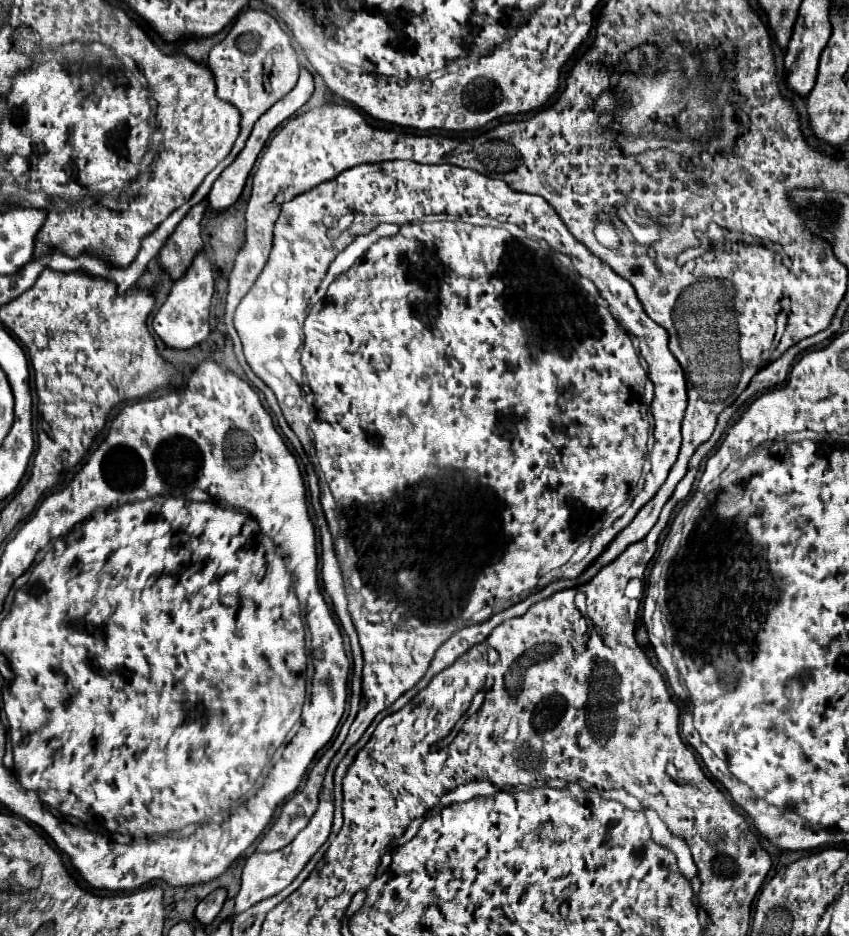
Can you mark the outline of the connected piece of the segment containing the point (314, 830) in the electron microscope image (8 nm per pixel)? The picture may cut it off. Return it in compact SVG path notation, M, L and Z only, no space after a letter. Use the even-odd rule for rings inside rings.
M389 160L389 162L379 162L379 164L377 164L377 162L375 162L375 164L361 164L361 166L353 166L353 168L347 168L347 170L345 170L345 172L341 172L341 174L339 174L339 176L337 176L337 178L333 178L333 180L327 180L327 182L321 182L321 184L319 184L319 186L315 186L315 188L313 188L313 190L309 190L309 192L303 192L303 194L299 194L299 196L295 196L295 198L293 198L293 200L289 200L289 202L285 202L285 204L281 204L281 212L279 212L279 218L277 218L277 222L275 222L275 230L273 230L273 250L271 250L271 256L269 256L269 260L267 260L267 266L265 266L265 268L263 268L263 272L261 272L261 276L259 276L259 278L257 278L257 282L255 282L255 284L253 284L253 286L251 286L251 290L249 290L249 292L247 292L247 294L245 294L245 296L243 296L243 300L241 300L241 302L239 302L239 306L237 306L237 310L235 310L235 318L233 318L233 322L235 322L235 324L237 324L237 334L239 334L239 338L241 338L241 342L243 342L243 352L245 352L245 358L247 358L247 362L249 362L249 366L251 366L251 368L253 368L253 372L255 372L255 374L259 374L259 378L261 378L261 380L263 380L263 382L265 382L265 384L267 384L267 386L269 386L269 388L271 388L271 390L273 390L273 392L275 392L275 396L277 396L277 400L279 400L279 406L281 406L281 412L283 412L283 416L285 416L285 420L287 420L287 424L289 424L289 426L291 426L291 428L293 428L293 432L295 432L295 434L297 434L297 438L299 438L299 440L301 440L301 444L303 444L303 448L305 448L305 452L307 452L307 454L309 454L309 452L311 452L311 448L313 448L313 447L314 447L314 450L315 450L315 455L316 455L316 457L317 457L317 460L318 460L318 464L314 464L314 466L315 466L315 469L316 469L316 472L317 472L317 475L318 475L318 479L319 479L319 486L320 486L320 483L321 483L321 485L323 485L323 484L327 484L327 485L328 485L328 487L329 487L329 488L330 488L330 491L331 491L331 492L329 492L329 490L327 490L327 488L323 488L323 490L321 490L321 506L323 506L323 512L325 512L325 518L327 518L327 522L329 522L329 526L331 526L331 530L333 530L333 532L335 532L335 530L339 530L339 518L337 518L337 512L335 512L335 502L337 502L337 510L339 510L339 512L341 512L341 518L343 518L343 530L345 530L345 538L347 538L347 548L349 548L349 562L351 562L351 566L349 566L349 568L347 568L347 569L345 569L345 571L344 571L344 573L342 573L342 574L343 574L343 579L344 579L344 583L345 583L345 591L346 591L346 594L347 594L347 598L348 598L348 610L349 610L349 612L351 612L351 618L353 618L353 624L355 624L355 628L357 628L357 634L359 634L359 642L361 642L361 648L362 648L362 654L363 654L363 658L365 658L365 666L363 666L363 671L362 671L362 698L361 698L361 703L360 703L360 708L359 708L359 714L357 714L357 718L355 718L355 722L353 722L353 724L351 724L351 728L349 728L349 734L347 734L347 738L345 738L345 742L343 742L343 746L341 746L341 748L339 748L339 752L337 752L337 754L335 754L335 756L333 756L333 760L331 760L331 764L329 764L329 770L327 770L327 774L325 774L325 782L323 782L323 790L321 790L321 802L319 802L319 808L317 808L317 814L315 814L315 816L313 816L313 818L311 818L311 824L309 824L309 826L307 826L307 828L305 828L305 830L301 830L301 834L297 834L297 838L295 838L295 840L293 840L293 842L291 842L291 844L289 844L289 846L285 846L285 848L281 848L281 850L279 850L279 852L271 852L271 854L263 854L263 852L255 852L255 854L251 854L251 856L249 856L249 858L247 858L247 862L245 862L245 866L243 866L243 874L241 874L241 890L239 890L239 894L237 894L237 896L235 896L235 914L241 914L241 912L243 912L243 910L247 910L247 908L251 908L251 906L253 906L253 904L257 904L257 902L261 902L261 900L265 900L265 898L271 898L271 896L275 896L275 894L279 894L279 892L281 892L281 890L283 890L283 888L287 888L287 886L289 886L289 884L291 884L291 882L293 882L293 880L295 880L295 878L297 878L297 874L299 874L299 872L301 872L301 870L303 870L303 866L305 866L305 862L309 862L309 858L311 858L311 856L313 856L313 854L315 854L315 852L317 852L317 850L319 850L319 848L321 848L321 846L323 846L323 842L325 842L325 840L327 840L327 836L329 836L329 832L331 832L331 822L333 822L333 772L335 772L335 768L337 768L337 764L339 764L339 760L341 760L341 758L343 758L343 756L345 756L345 752L347 752L347 750L349 750L349 748L351 748L351 746L353 746L353 744L355 744L355 742L357 742L357 740L359 740L359 738L361 738L361 736L363 736L363 732L365 732L365 730L367 730L367 726L369 726L369 724L371 724L371 722L373 722L373 718L375 718L375 716L377 716L377 714L379 714L379 712L381 712L381 710L385 710L385 708L389 708L389 706L391 706L391 704L393 704L393 702L395 702L395 700L397 700L397 698L399 698L399 696L401 696L401 694L405 694L405 692L407 692L407 690L409 690L409 688L413 688L413 686L415 686L415 684L417 684L417 682L419 682L419 680L421 680L421 678L423 678L423 674L425 674L425 672L427 672L427 668L429 668L429 664L431 664L431 660L433 660L433 654L435 654L435 650L437 650L437 648L439 648L439 646L441 646L441 644L443 644L443 642L445 642L445 640L447 640L447 638L449 638L449 636L447 636L447 634L433 634L433 632L439 632L439 630L451 630L451 636L453 636L453 634L455 634L455 632L457 632L457 630L459 630L459 628L463 628L463 626L467 626L467 624L468 624L468 625L473 625L473 624L478 624L478 623L481 623L481 622L477 622L477 618L473 618L473 614L475 614L475 612L479 612L479 610L483 610L483 608L493 608L493 606L497 606L497 604L499 604L499 602L503 602L503 600L511 600L511 598L513 598L513 596L521 596L521 594L525 594L525 592L529 592L529 590L533 590L533 588L535 588L535 586L537 586L537 589L541 589L541 588L543 588L543 587L545 587L545 586L546 586L546 585L548 585L548 584L549 584L549 583L551 583L551 582L553 582L553 581L555 581L555 580L558 580L558 579L562 579L562 578L563 578L563 579L573 579L573 578L577 578L577 576L579 576L579 574L581 574L581 572L583 572L583 570L587 570L587 568L589 568L589 566L591 566L591 562L593 562L593 560L595 560L595 558L597 558L597 556L599 556L599 554L601 554L601 552L603 552L603 550L605 550L605 546L607 546L607 544L609 544L609 542L611 542L611 540L613 540L613 538L615 538L615 536L617 536L617 534L619 534L619 532L621 532L621 530L623 530L623 528L625 528L625 526L627 526L627 524L629 524L629 522L631 522L631 520L633 520L633 518L635 518L635 514L637 514L637 512L639 512L639 510L641 510L641 508L643 508L643 506L645 506L645 504L647 504L647 502L649 502L649 500L651 500L651 498L653 498L653 496L655 496L655 492L657 492L657 490L659 490L659 486L661 486L661 484L663 484L663 482L665 482L665 478L667 478L667 474L669 474L669 470L671 470L671 466L673 466L673 464L675 464L675 460L677 460L677 454L679 454L679 444L681 444L681 420L683 420L683 414L685 414L685 408L687 408L687 382L685 382L685 374L683 374L683 370L681 370L681 366L679 366L679 362L677 362L677 360L675 360L675 356L673 356L673 354L671 354L671 352L669 352L669 348L667 348L667 340L669 340L669 334L667 334L667 330L665 330L665 328L661 328L661 326L659 326L659 324L655 324L655 322L653 322L653 320L651 320L651 318L649 318L649 316L647 316L647 314L645 314L645 312L643 312L643 306L641 306L641 302L639 302L639 300L637 300L637 298L635 298L635 296L637 296L637 294L635 294L635 290L633 290L633 286L631 286L631 284L629 284L629 282L627 282L627 280L625 280L625 278L621 278L621 276L617 276L617 274L615 274L615 272L613 272L613 270L611 270L611 268L609 268L609 266L607 266L607 264L605 264L605 262L603 262L603 260L599 260L599 258L597 258L597 256L595 256L595 254L593 254L593 252L591 252L591 250L589 250L589 248L587 248L587 246L585 246L585 244L583 244L583 242L579 242L579 240L577 240L577 238L575 238L575 236L571 236L571 232L569 232L569 230L567 230L567 226L565 226L565 224L563 224L563 222L561 222L561 218L559 218L559 214L557 214L557 212L555 212L555 208L553 208L553 206L551 206L551 204L549 204L549 202L547 202L547 200L545 200L545 198L543 198L543 196L533 196L533 194L523 194L523 192L515 192L515 190L511 190L511 188L509 188L509 186L507 186L507 184L505 184L505 182L503 182L503 180L497 180L497 178L487 178L487 176L483 176L483 174L479 174L479 172L475 172L475 170L465 170L465 168L459 168L459 166L453 166L453 164L437 164L437 166L425 166L425 164L417 164L417 162L413 162L413 160ZM347 206L355 206L355 210L357 210L357 212L361 212L361 214L362 214L362 215L360 215L360 216L357 216L357 217L356 217L356 218L355 218L355 220L354 220L354 221L353 221L353 223L352 223L352 225L351 225L351 227L350 227L350 229L349 229L349 230L348 230L348 231L349 231L349 232L351 232L351 233L352 233L352 235L358 235L358 234L359 234L359 233L358 233L358 225L360 225L360 224L362 224L362 223L363 223L363 222L362 222L362 221L364 221L364 217L366 217L366 216L375 216L375 218L379 218L379 219L378 219L378 224L377 224L377 225L376 225L376 227L375 227L375 230L373 230L373 232L369 232L369 234L363 234L363 236L357 236L357 238L355 238L355 240L353 240L353 242L351 242L351 244L349 244L349 246L347 246L347 248L345 248L345 250L344 250L344 248L342 248L342 246L335 246L335 244L333 244L333 240L331 240L331 238L329 238L329 234L327 234L327 232L329 232L329 228L325 228L325 226L323 226L323 224L321 224L321 218L323 218L323 216L327 216L327 214L331 214L331 216L343 216L343 212L347 212ZM319 284L321 284L321 292L323 292L323 290L325 290L325 288L327 288L327 286L329 286L329 284L331 284L331 286L329 286L329 290L327 290L327 296L325 296L325 298L323 298L323 300L321 300L321 302L317 302L317 304L315 304L315 306L313 306L313 308L311 308L311 298L313 298L313 294L315 294L315 292L317 292L317 288L319 288ZM594 290L597 290L597 292L598 292L598 294L599 294L599 295L600 295L600 294L601 294L601 295L600 295L600 296L603 296L603 297L602 297L602 298L603 298L603 299L604 299L604 298L605 298L605 299L604 299L604 300L607 300L607 301L606 301L606 302L607 302L607 307L608 307L608 304L609 304L609 310L613 310L613 314L617 314L617 320L615 320L615 318L613 318L613 316L611 316L611 312L609 312L609 310L607 310L607 308L603 308L603 306L599 306L599 304L597 304L597 302L595 302L595 298L593 298L593 296L591 296L591 294L589 294L589 292L588 292L588 291L590 291L590 292L591 292L591 291L594 291ZM627 330L629 330L629 334L633 334L633 336L635 336L635 338L637 338L637 340L639 340L639 348L641 348L641 356L643 356L643 358L645 358L645 362L647 362L647 366L648 366L648 371L647 371L647 374L648 374L648 381L647 381L647 374L645 374L645 370L643 370L643 368L641 368L641 364L639 364L639 356L637 356L637 354L635 354L635 350L633 350L633 346L631 346L631 338L629 338L629 334L627 334ZM301 364L303 364L303 376L305 376L305 392L307 392L307 394L305 394L305 396L307 396L307 400L309 400L309 404L311 404L311 408L313 408L313 414L315 414L315 420L313 420L313 414L311 414L311 408L309 408L309 404L307 404L307 402L305 402L305 398L304 398L304 396L303 396L303 394L302 394L302 389L301 389L301 384L300 384L300 383L299 383L299 380L301 380ZM643 388L653 388L653 390L652 390L652 391L647 391L647 392L646 392L646 393L645 393L645 392L644 392L644 393L643 393ZM643 396L653 396L653 397L652 397L652 401L650 401L650 402L647 402L647 401L645 401L645 398L643 398Z

